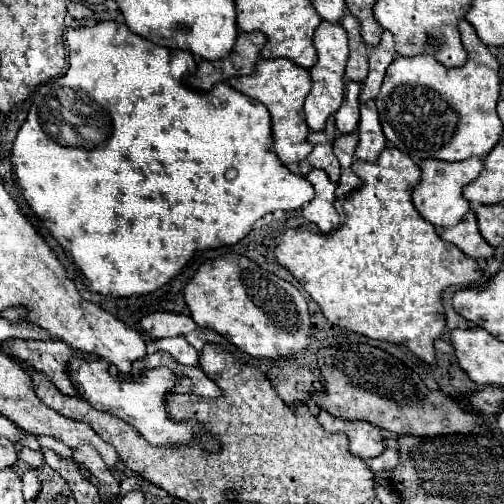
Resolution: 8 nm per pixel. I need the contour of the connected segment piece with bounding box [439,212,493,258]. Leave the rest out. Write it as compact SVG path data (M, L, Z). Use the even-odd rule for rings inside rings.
M467 212L463 220L451 228L441 228L439 236L445 242L455 244L471 258L489 258L493 256L493 248L483 240L483 236L477 230L477 218L475 212Z

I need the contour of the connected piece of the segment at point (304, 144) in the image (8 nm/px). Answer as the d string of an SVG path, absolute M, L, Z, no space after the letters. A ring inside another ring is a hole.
M261 58L255 64L253 74L229 78L227 84L231 84L235 90L239 90L245 96L259 100L267 106L267 110L271 112L271 122L273 122L273 148L283 164L301 162L303 158L307 158L311 154L313 146L307 142L309 126L307 126L305 114L303 114L303 102L311 90L311 76L305 68L293 64L291 60L285 60L285 58L273 58L273 60Z

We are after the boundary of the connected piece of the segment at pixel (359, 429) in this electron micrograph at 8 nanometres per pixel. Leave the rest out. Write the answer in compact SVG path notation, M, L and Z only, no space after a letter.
M321 410L317 420L331 434L335 434L335 432L347 434L349 442L351 442L351 452L355 456L361 456L363 460L375 458L375 456L383 454L383 450L385 450L383 430L373 426L373 424L369 424L369 422L363 422L363 420L341 420L341 418L331 416L327 410Z

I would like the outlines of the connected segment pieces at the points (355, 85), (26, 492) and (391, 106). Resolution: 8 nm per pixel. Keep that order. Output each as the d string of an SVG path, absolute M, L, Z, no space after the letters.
M347 82L345 84L343 104L335 114L335 126L343 134L357 130L357 124L359 124L359 90L361 90L359 82Z
M27 470L23 474L23 498L33 500L37 496L37 492L39 492L39 480L33 474L33 470Z
M459 20L457 24L461 34L461 44L467 52L467 62L461 68L445 68L437 60L431 60L429 54L421 54L415 58L395 58L387 68L387 74L381 84L381 92L375 98L379 122L385 138L409 154L415 162L423 158L439 158L445 162L459 162L469 156L485 156L493 150L493 146L501 138L501 120L497 116L495 104L499 98L499 76L497 76L497 60L491 56L487 46L479 40L475 28L467 20Z

